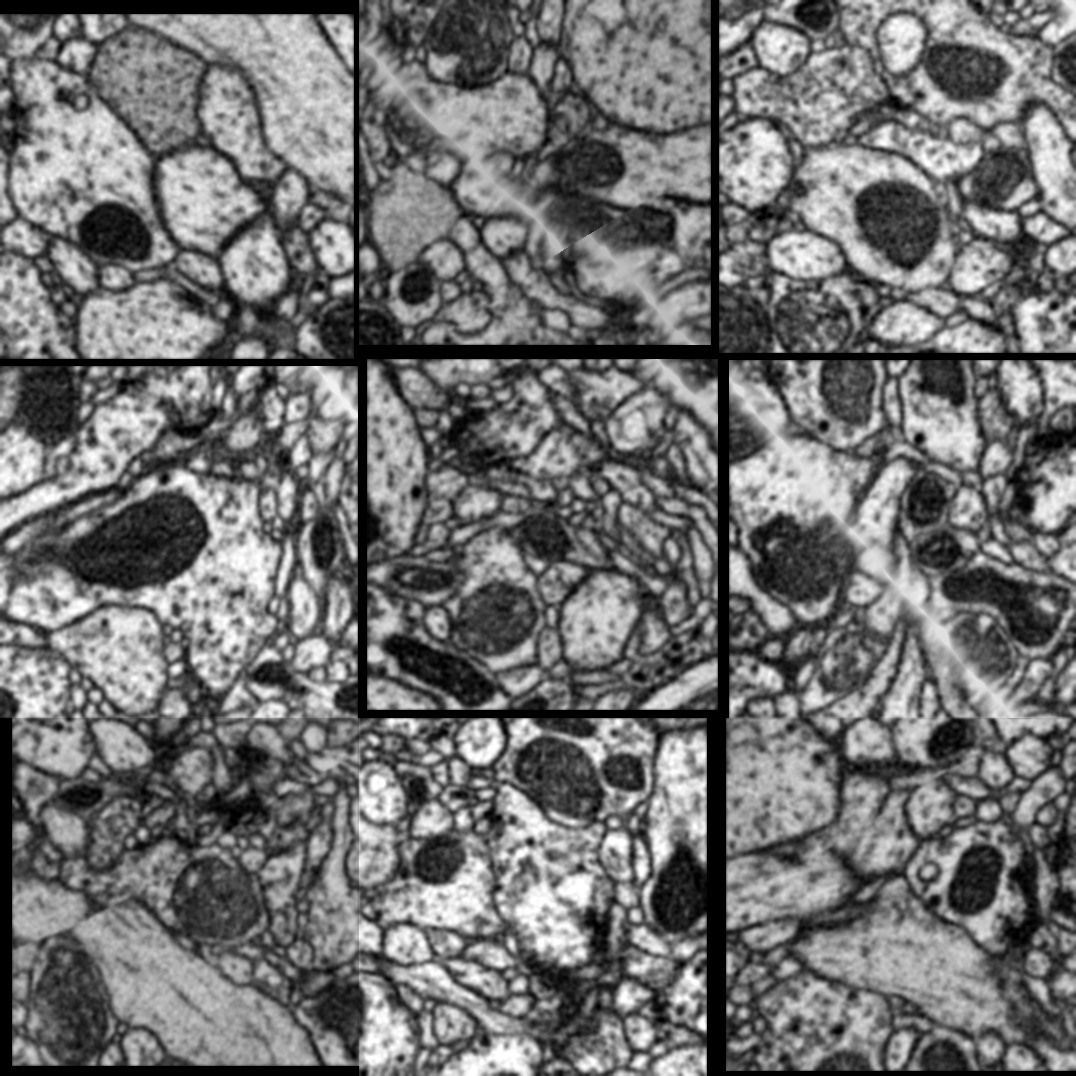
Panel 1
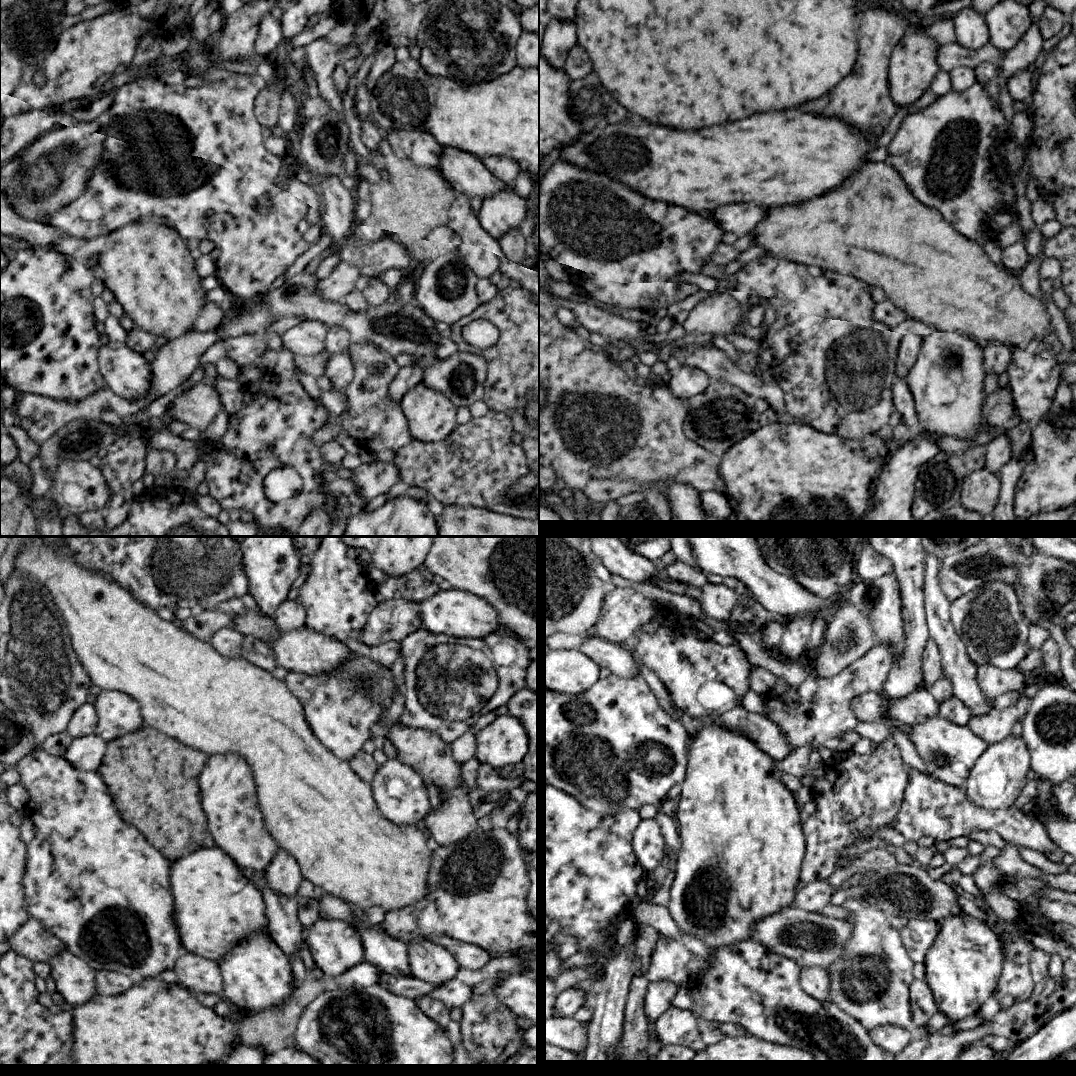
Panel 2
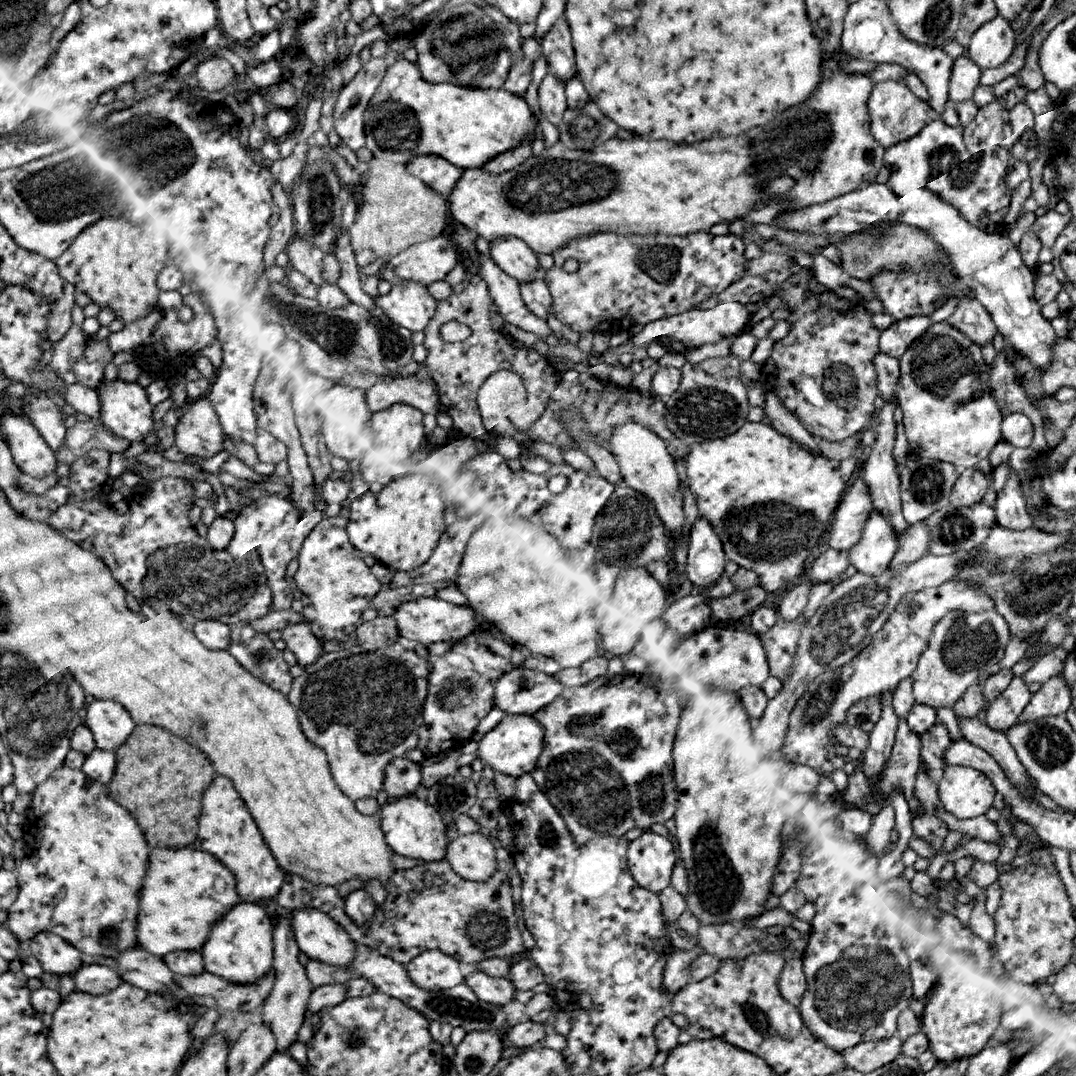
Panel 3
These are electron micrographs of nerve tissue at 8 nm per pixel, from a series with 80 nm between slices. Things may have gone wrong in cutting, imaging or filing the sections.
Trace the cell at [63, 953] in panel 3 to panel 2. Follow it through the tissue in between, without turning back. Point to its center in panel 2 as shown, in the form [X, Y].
[77, 981]

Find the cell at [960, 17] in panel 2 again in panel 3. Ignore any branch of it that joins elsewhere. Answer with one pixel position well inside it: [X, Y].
[965, 76]

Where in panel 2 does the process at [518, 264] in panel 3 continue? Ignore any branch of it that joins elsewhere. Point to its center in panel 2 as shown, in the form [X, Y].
[502, 211]

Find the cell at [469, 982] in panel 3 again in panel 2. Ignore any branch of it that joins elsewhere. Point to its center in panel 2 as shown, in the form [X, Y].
[524, 996]

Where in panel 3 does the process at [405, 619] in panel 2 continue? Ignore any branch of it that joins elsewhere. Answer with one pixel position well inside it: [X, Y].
[380, 633]

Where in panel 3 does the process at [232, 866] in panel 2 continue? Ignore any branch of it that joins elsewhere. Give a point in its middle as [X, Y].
[188, 891]

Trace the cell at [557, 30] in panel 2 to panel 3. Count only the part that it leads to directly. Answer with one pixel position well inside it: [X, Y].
[551, 93]

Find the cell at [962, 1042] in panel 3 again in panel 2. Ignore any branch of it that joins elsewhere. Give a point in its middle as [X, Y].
[963, 965]

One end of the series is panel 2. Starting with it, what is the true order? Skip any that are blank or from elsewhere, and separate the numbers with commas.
2, 1, 3

